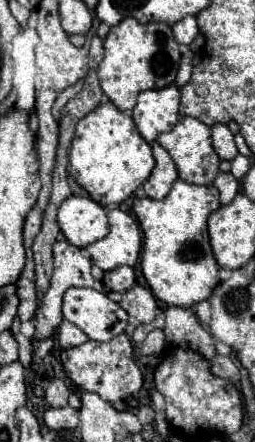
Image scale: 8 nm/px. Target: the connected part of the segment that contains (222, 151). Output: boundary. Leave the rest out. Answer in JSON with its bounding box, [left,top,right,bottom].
[211,125,239,161]

